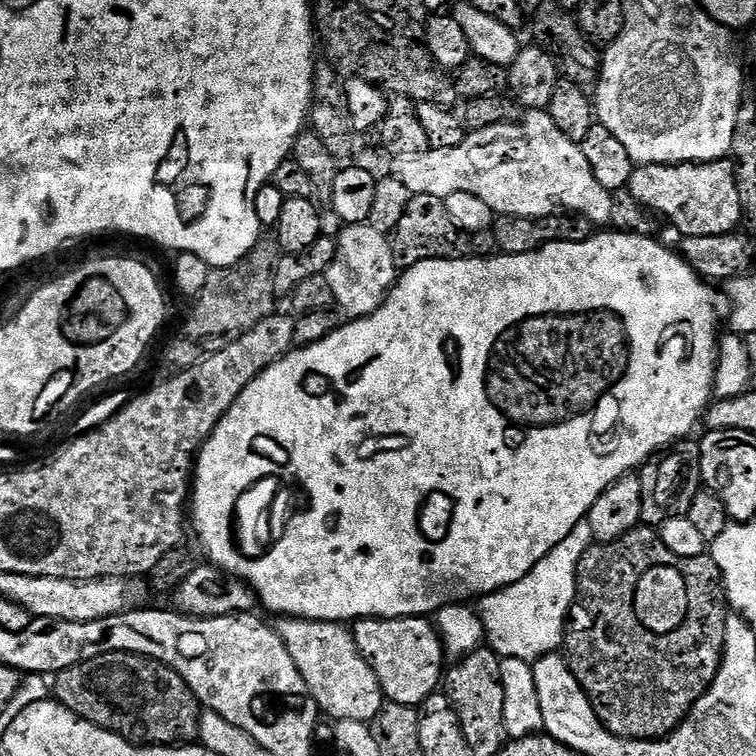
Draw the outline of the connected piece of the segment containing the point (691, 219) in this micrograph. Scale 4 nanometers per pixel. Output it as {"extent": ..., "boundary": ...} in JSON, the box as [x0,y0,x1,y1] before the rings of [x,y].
{"extent":[626,158,742,237],"boundary":[[[728,158],[709,164],[641,164],[633,167],[626,192],[642,207],[665,216],[681,237],[721,236],[742,224],[735,170]]]}

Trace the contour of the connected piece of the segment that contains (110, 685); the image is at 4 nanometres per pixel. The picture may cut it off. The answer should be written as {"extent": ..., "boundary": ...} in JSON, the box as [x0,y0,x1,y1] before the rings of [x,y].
{"extent":[54,652,200,746],"boundary":[[[107,652],[98,658],[70,666],[55,673],[54,696],[71,712],[78,714],[78,718],[118,734],[123,740],[137,746],[188,746],[200,735],[200,701],[174,669],[150,656],[139,656],[133,652]]]}

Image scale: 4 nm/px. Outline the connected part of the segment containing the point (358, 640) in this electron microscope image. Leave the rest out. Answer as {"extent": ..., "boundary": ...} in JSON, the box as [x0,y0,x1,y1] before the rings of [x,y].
{"extent":[350,616,446,709],"boundary":[[[399,616],[397,620],[382,620],[369,618],[358,620],[351,625],[350,631],[362,658],[374,670],[378,682],[384,691],[384,698],[387,703],[401,704],[419,709],[426,698],[430,698],[441,687],[446,676],[446,653],[443,644],[440,642],[440,634],[436,631],[433,621],[422,616]]]}

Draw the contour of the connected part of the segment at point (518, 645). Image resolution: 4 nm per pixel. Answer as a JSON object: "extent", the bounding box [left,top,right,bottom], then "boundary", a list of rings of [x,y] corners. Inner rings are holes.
{"extent":[478,522,594,662],"boundary":[[[581,522],[578,526],[574,526],[574,530],[570,530],[570,534],[566,534],[566,538],[562,542],[558,542],[558,546],[554,546],[554,550],[550,550],[550,554],[546,554],[546,558],[542,558],[542,562],[538,562],[538,566],[534,566],[534,570],[530,570],[530,574],[526,574],[526,578],[514,582],[509,588],[502,588],[499,592],[491,592],[490,595],[483,597],[479,601],[478,611],[480,613],[480,621],[484,624],[487,647],[491,648],[501,658],[518,658],[519,660],[527,660],[529,662],[535,662],[544,656],[553,655],[564,643],[564,633],[568,618],[572,611],[572,605],[576,602],[576,571],[580,565],[580,560],[586,554],[586,550],[591,548],[593,543],[594,537],[590,526],[587,522]]]}

